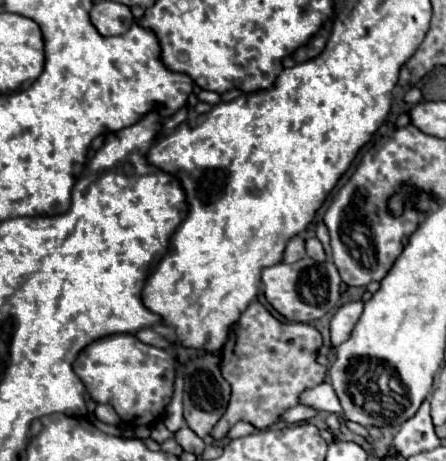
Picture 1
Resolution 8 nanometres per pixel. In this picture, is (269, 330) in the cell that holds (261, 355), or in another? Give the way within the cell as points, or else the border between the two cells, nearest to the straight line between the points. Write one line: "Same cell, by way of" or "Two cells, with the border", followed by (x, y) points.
Same cell, by way of (264, 341)

